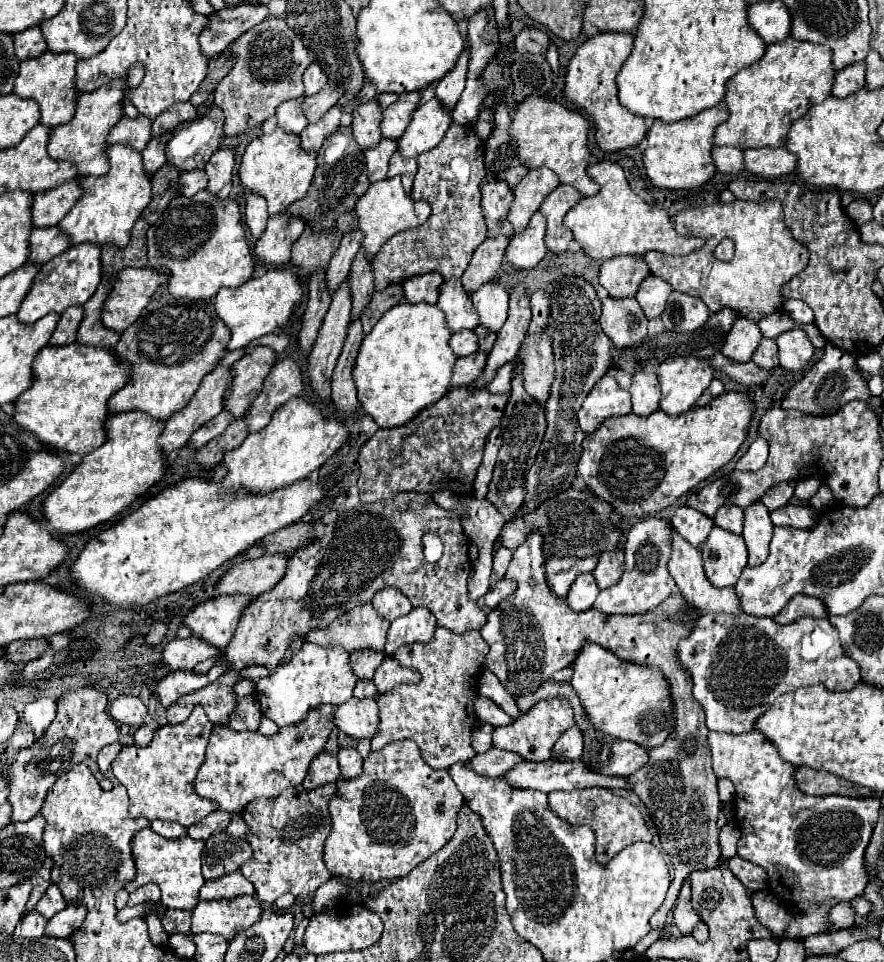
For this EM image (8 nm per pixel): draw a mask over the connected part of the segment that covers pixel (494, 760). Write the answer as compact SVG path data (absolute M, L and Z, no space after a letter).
M491 746L489 752L477 754L471 760L471 768L479 774L489 776L489 778L501 778L503 774L507 774L511 768L515 768L517 764L521 764L525 760L527 758L517 752L509 752L509 750L501 750L501 748Z

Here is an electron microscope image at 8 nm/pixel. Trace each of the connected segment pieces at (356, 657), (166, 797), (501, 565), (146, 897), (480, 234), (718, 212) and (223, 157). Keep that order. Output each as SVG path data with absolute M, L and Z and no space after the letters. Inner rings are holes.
M363 648L363 650L351 652L351 666L353 666L357 678L373 678L373 672L381 666L383 660L385 660L383 650L377 652L371 648Z
M195 706L191 716L181 724L167 724L155 732L153 742L147 748L125 746L121 754L113 760L113 776L127 788L129 794L129 814L133 818L147 818L147 820L169 820L179 822L181 826L189 828L191 824L199 822L207 814L219 810L217 802L199 798L193 780L197 776L199 766L203 764L205 750L199 746L191 746L191 742L207 742L213 730L211 720L207 718L201 706Z
M499 548L497 554L495 554L495 558L493 558L493 572L495 572L499 578L503 578L505 572L507 572L509 562L511 562L511 552L505 550L505 548Z
M145 884L129 894L127 906L137 906L141 902L159 902L159 886L157 884Z
M451 124L441 146L419 154L419 172L413 182L413 198L423 198L431 204L433 212L424 226L399 232L381 246L373 258L375 288L383 292L389 284L401 284L407 278L439 272L445 280L461 278L467 270L475 248L487 238L487 226L481 214L479 184L485 178L483 166L485 146L475 130Z
M735 200L731 204L717 202L705 208L685 210L677 214L677 232L703 236L707 244L687 256L667 256L661 252L645 254L651 274L669 282L677 292L701 298L711 312L731 308L737 316L753 322L783 310L785 298L781 296L781 286L787 284L793 274L799 274L809 262L809 250L797 242L785 226L783 208L777 200L765 200L759 204ZM725 238L731 238L735 244L735 256L731 262L721 262L713 256L715 246Z
M217 150L205 166L205 172L209 176L207 190L217 194L225 184L229 184L233 176L233 166L235 166L235 150Z

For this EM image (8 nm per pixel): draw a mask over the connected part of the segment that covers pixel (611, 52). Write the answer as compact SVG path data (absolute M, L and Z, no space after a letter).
M603 32L589 38L577 54L569 62L569 70L565 76L565 98L579 108L585 110L587 116L593 118L597 124L597 144L601 150L623 150L627 146L637 146L647 136L647 122L641 116L625 110L617 100L617 74L623 62L629 58L633 50L633 34L619 34L619 32Z

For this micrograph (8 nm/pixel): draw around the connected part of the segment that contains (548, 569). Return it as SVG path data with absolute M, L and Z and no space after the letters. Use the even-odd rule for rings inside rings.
M601 552L587 556L587 558L549 558L545 564L545 576L549 582L549 588L559 596L565 598L575 578L583 572L593 572L593 568L599 562Z

